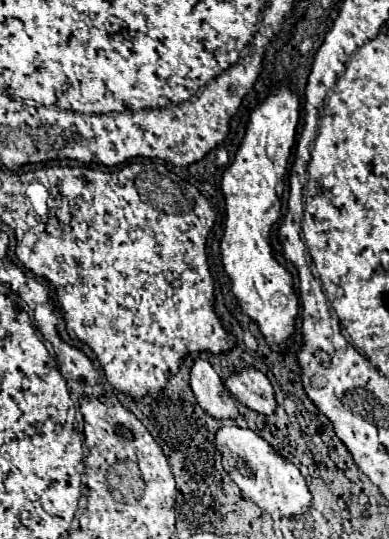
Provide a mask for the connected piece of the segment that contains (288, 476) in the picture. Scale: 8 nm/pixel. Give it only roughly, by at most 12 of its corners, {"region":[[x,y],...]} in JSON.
{"region":[[216,432],[224,470],[272,520],[302,516],[300,470],[256,432]]}

